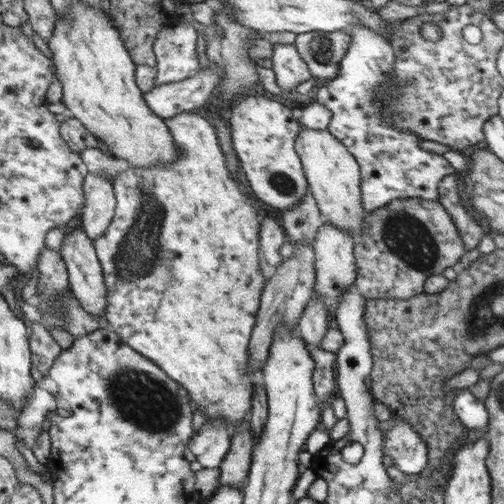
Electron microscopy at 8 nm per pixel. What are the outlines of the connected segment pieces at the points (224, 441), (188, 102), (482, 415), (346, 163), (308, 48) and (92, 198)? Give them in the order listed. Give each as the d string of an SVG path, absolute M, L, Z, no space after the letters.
M208 419L198 435L191 439L190 450L204 469L219 468L231 447L231 430L223 419Z
M211 61L209 67L192 78L182 81L155 85L150 92L144 92L146 103L154 113L163 119L188 110L202 108L203 104L216 92L222 71Z
M456 388L452 406L467 430L487 430L490 418L484 403L478 401L468 389Z
M300 123L300 134L298 134L294 146L296 152L300 155L310 192L312 192L319 211L324 216L324 220L330 222L330 224L334 224L336 228L352 234L352 238L355 240L362 238L362 234L366 232L366 221L364 221L364 218L368 213L362 207L360 192L360 180L362 180L362 176L360 176L360 165L357 163L357 160L348 152L348 149L342 142L333 134L330 134L329 129L312 130L312 128L308 128L308 126Z
M312 31L298 34L294 46L306 62L312 76L320 82L332 80L339 71L340 62L350 48L349 32Z
M89 173L84 182L85 203L81 208L80 226L92 240L100 238L112 220L117 204L110 176Z

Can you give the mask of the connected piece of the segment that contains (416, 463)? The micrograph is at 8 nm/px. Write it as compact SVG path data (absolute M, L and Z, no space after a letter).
M392 412L394 426L383 432L382 452L406 475L421 474L429 462L428 444L412 424Z

